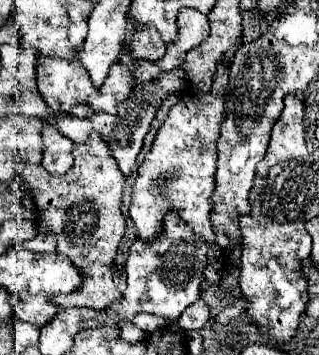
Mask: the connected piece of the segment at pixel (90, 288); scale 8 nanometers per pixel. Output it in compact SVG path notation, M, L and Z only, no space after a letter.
M96 131L86 143L74 143L72 155L74 165L66 175L52 175L42 165L30 165L18 171L18 179L30 187L30 193L42 213L40 233L54 231L58 235L56 251L70 257L82 273L80 289L70 295L58 295L54 303L58 307L88 307L104 311L112 305L112 301L122 297L112 281L112 261L126 231L126 219L122 215L124 175L116 159L110 155L110 147Z

